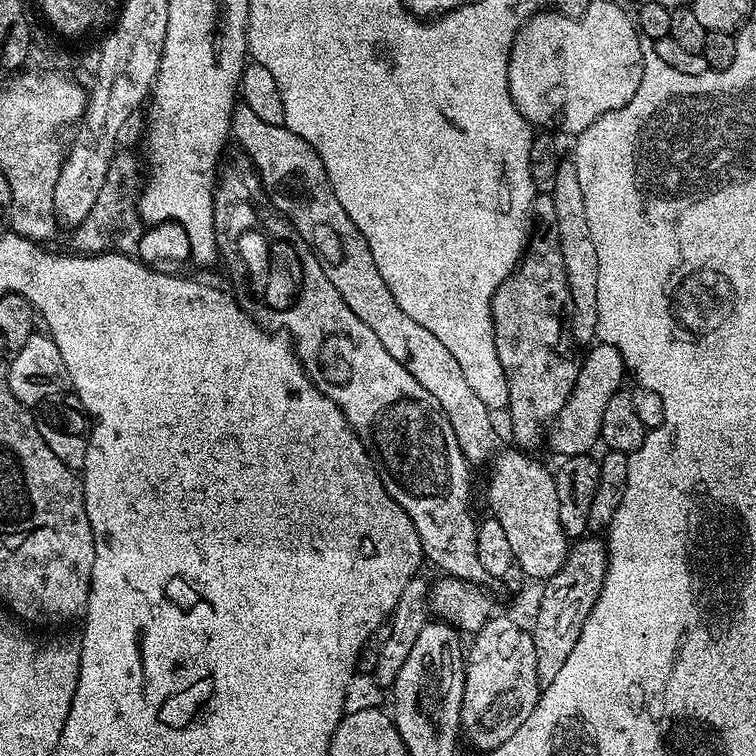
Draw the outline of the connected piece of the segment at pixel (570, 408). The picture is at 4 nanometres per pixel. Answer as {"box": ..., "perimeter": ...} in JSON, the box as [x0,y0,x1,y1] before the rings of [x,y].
{"box":[546,343,626,457],"perimeter":[[[597,343],[591,349],[588,357],[583,357],[580,364],[580,373],[572,387],[570,398],[562,406],[555,420],[551,421],[552,433],[547,433],[546,440],[552,443],[552,448],[557,452],[557,457],[582,456],[593,451],[592,447],[600,440],[602,430],[602,413],[606,411],[606,405],[610,398],[614,398],[616,392],[621,391],[620,384],[626,377],[624,359],[618,350],[609,344]]]}

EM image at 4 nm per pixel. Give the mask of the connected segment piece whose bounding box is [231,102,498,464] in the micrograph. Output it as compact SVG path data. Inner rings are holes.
M243 102L237 103L232 111L233 141L240 140L244 147L243 155L251 160L260 176L261 186L267 203L275 207L285 216L316 252L320 259L322 270L330 282L334 282L334 290L374 330L378 342L394 358L394 362L402 362L411 376L436 399L440 408L446 414L447 421L454 430L459 449L469 463L476 464L488 459L498 448L498 434L490 418L491 409L474 392L454 354L451 354L426 326L414 322L398 302L394 302L394 294L382 282L382 274L378 274L378 266L374 266L374 254L370 254L370 246L366 238L354 226L354 222L342 210L342 202L334 194L328 181L326 170L322 166L322 158L298 134L294 134L283 124L262 122L250 106Z

